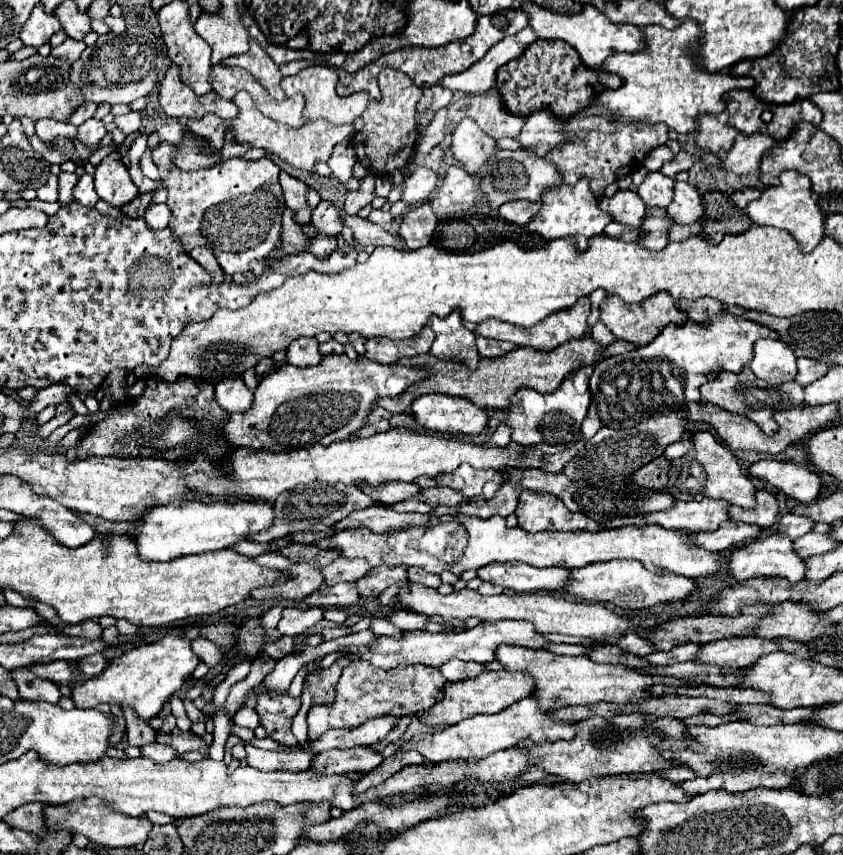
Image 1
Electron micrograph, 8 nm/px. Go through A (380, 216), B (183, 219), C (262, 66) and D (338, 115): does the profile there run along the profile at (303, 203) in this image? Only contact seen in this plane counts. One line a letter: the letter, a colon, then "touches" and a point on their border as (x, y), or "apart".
A: apart
B: touches (281, 190)
C: apart
D: apart

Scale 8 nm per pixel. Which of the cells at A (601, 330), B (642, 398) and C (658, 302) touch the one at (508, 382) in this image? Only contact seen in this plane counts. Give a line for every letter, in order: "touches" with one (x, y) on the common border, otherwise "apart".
A: touches (601, 344)
B: touches (615, 355)
C: touches (628, 341)

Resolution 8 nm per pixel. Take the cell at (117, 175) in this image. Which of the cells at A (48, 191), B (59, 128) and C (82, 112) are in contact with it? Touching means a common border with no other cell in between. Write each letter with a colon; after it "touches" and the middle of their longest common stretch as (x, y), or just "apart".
A: apart
B: apart
C: apart

